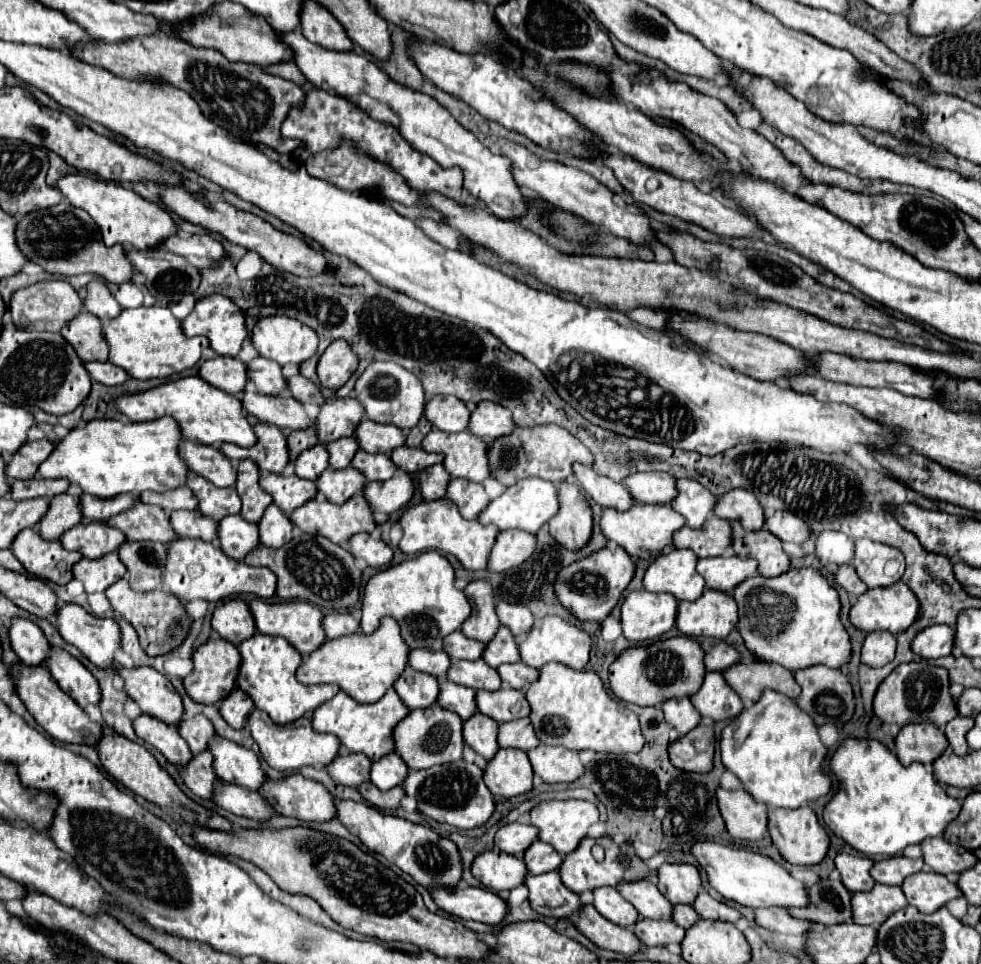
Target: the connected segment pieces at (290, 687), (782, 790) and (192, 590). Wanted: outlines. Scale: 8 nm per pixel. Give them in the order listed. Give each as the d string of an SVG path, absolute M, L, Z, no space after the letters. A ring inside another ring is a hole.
M256 632L254 636L240 642L238 650L242 656L236 678L238 688L244 690L254 700L256 708L266 712L276 724L288 724L298 720L302 714L316 710L316 706L320 706L324 700L330 700L340 690L336 684L300 684L294 672L300 666L302 656L280 636Z
M764 690L760 700L744 708L724 730L720 738L720 756L726 770L736 774L736 778L742 782L742 788L754 796L756 802L762 802L770 808L800 808L808 802L814 802L820 796L826 796L830 792L830 776L822 772L822 762L826 758L826 746L822 744L818 736L816 724L812 724L812 718L806 716L806 712L800 712L796 702L780 692Z
M174 538L166 544L166 562L162 572L164 590L174 594L180 600L206 600L218 602L232 598L236 594L254 594L260 598L270 598L276 590L276 576L270 568L250 566L244 560L232 560L212 542L196 538Z

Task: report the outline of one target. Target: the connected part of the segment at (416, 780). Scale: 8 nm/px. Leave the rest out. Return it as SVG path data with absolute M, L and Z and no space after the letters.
M464 760L432 766L428 770L408 770L404 778L404 792L416 800L418 812L460 830L470 830L484 824L494 812L492 794L482 780L482 768Z

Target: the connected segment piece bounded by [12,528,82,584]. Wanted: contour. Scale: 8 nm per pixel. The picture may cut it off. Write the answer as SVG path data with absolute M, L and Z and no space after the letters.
M24 528L12 542L14 556L22 566L42 578L56 584L66 584L72 580L72 564L80 560L80 552L68 552L58 540L44 540L34 528Z

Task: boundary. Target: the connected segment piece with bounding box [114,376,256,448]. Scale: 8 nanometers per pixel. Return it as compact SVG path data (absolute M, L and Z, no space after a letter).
M184 376L172 382L166 382L162 386L136 392L136 394L124 394L114 400L114 406L120 414L128 416L132 422L144 422L144 420L156 420L162 416L170 416L178 422L180 432L186 440L194 440L208 446L218 446L222 442L232 442L238 446L252 446L256 442L256 436L252 432L252 426L248 424L242 404L236 396L226 394L208 382L204 382L200 376Z

